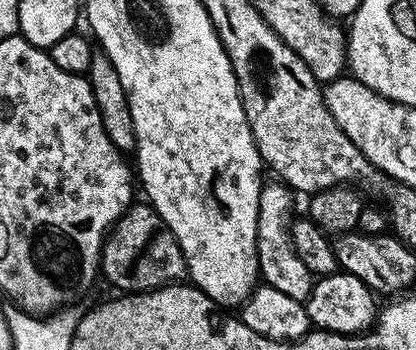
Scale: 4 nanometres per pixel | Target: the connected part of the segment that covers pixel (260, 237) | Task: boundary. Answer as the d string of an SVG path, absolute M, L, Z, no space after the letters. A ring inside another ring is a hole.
M272 180L272 183L265 183L259 194L259 212L258 212L258 232L256 233L256 254L259 256L259 268L261 279L269 286L277 288L280 292L296 299L299 302L307 301L309 292L312 291L314 275L306 268L306 264L302 263L301 258L297 255L293 248L291 236L292 215L292 192L291 189L283 183Z

